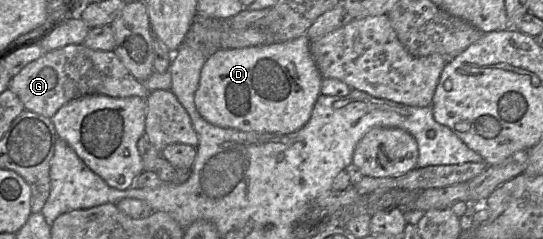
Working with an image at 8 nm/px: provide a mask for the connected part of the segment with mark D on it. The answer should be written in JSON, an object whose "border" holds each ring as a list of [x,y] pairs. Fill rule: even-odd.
{"border":[[[306,35],[281,43],[244,48],[220,49],[209,55],[201,69],[194,102],[200,116],[208,123],[244,132],[290,134],[310,119],[317,98],[321,95],[321,76],[309,48]]]}

